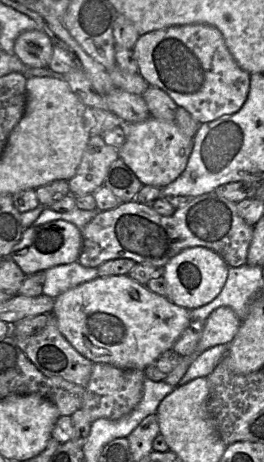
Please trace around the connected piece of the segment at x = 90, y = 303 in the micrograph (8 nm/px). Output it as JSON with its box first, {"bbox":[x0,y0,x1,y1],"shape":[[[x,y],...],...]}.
{"bbox":[53,275,192,369],"shape":[[[128,275],[97,277],[59,295],[53,315],[67,341],[93,363],[140,369],[172,349],[192,321],[190,311],[137,283]]]}

